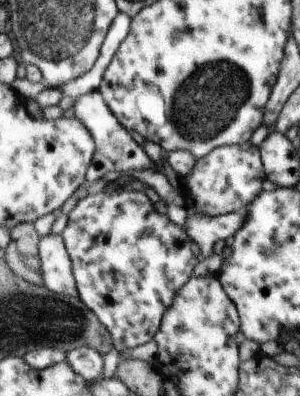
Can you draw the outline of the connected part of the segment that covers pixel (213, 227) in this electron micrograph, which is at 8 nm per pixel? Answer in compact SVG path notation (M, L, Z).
M189 205L183 229L187 237L196 244L198 253L207 257L212 253L213 243L233 236L244 226L247 216L243 208L223 215L208 216L200 214Z

